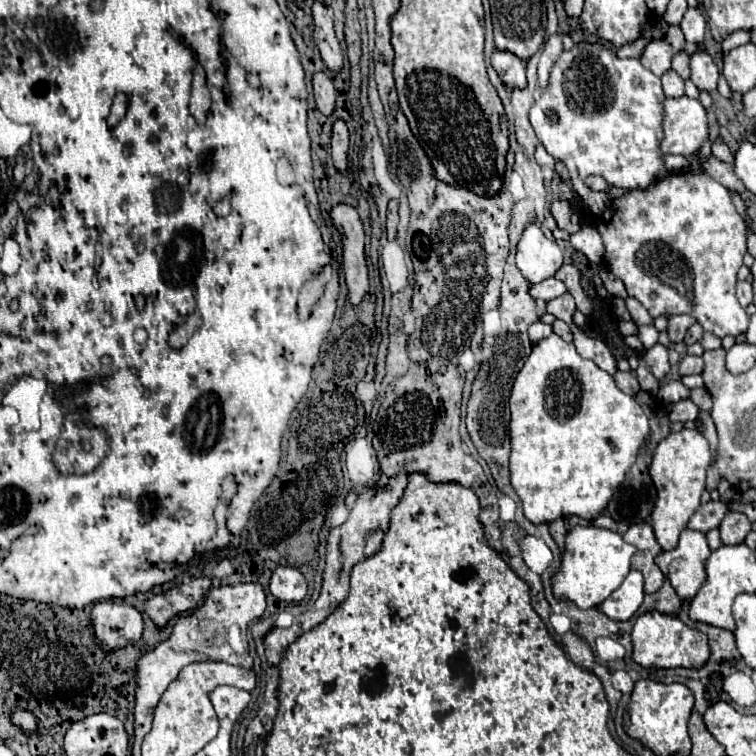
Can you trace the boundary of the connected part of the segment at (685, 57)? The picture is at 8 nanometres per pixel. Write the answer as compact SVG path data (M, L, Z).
M678 52L678 54L674 54L674 58L672 58L672 68L674 68L684 80L690 78L690 66L688 66L688 62L690 62L690 54L688 54L688 52Z

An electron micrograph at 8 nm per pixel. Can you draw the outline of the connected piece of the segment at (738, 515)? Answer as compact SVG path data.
M728 512L720 524L720 536L724 544L742 544L744 538L748 536L752 524L742 512Z

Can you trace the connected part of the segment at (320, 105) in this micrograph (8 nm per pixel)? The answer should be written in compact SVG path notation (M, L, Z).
M316 72L312 78L314 86L314 96L316 96L316 108L324 114L330 116L334 112L334 102L336 102L336 88L324 72Z

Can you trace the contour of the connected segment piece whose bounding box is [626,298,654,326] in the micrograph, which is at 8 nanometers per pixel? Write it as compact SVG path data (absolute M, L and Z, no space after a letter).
M626 298L626 306L628 306L630 314L632 314L632 320L634 320L638 326L642 326L642 324L652 326L652 324L654 324L654 318L648 314L648 310L646 310L636 298Z

